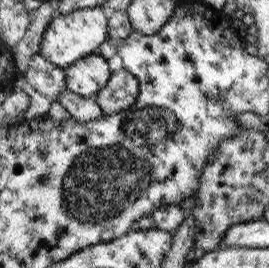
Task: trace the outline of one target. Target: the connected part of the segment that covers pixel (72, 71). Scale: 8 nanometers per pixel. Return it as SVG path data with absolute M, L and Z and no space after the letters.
M90 55L66 70L69 91L85 97L97 97L110 85L114 76L109 60L100 55Z

